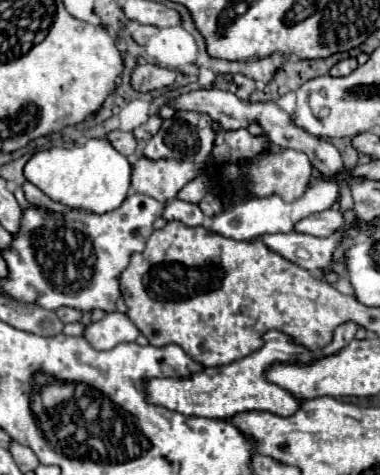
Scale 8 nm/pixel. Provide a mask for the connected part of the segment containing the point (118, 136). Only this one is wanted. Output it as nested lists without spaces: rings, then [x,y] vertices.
[[[111,131],[107,135],[107,139],[111,141],[111,145],[125,157],[135,157],[139,141],[135,139],[133,133],[125,133],[125,131]]]

